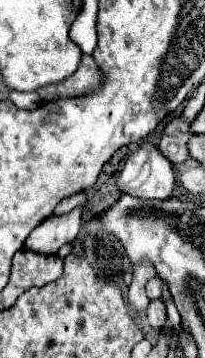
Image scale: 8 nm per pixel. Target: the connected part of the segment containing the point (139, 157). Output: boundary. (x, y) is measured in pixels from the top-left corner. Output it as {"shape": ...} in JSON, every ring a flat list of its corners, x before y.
{"shape":[[145,142,127,158,117,186,121,192,143,200,167,200,173,196,175,186,173,166,151,142]]}

